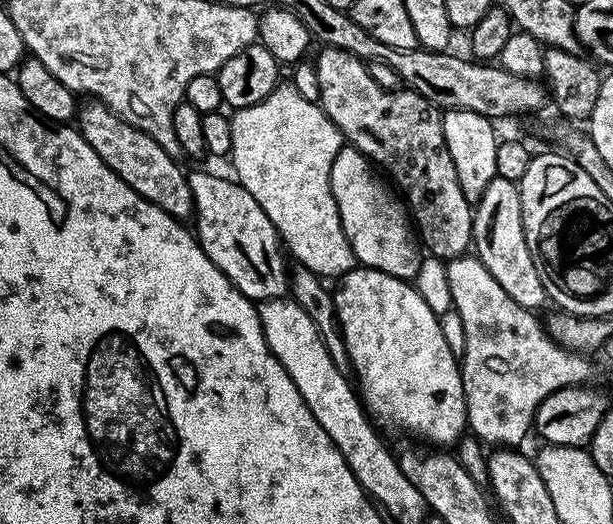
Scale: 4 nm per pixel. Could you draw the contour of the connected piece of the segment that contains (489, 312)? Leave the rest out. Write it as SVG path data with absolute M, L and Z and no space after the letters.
M467 253L459 259L446 263L448 273L448 289L452 289L454 298L453 310L460 313L460 321L464 321L464 337L467 348L486 347L486 379L478 379L466 388L466 421L469 430L479 443L494 449L514 449L526 439L526 434L534 427L534 415L538 407L552 393L565 387L586 385L590 380L590 363L585 354L567 351L550 337L549 330L537 319L535 312L522 307L508 293L504 293L504 285L488 273L486 266L478 260L477 254Z

